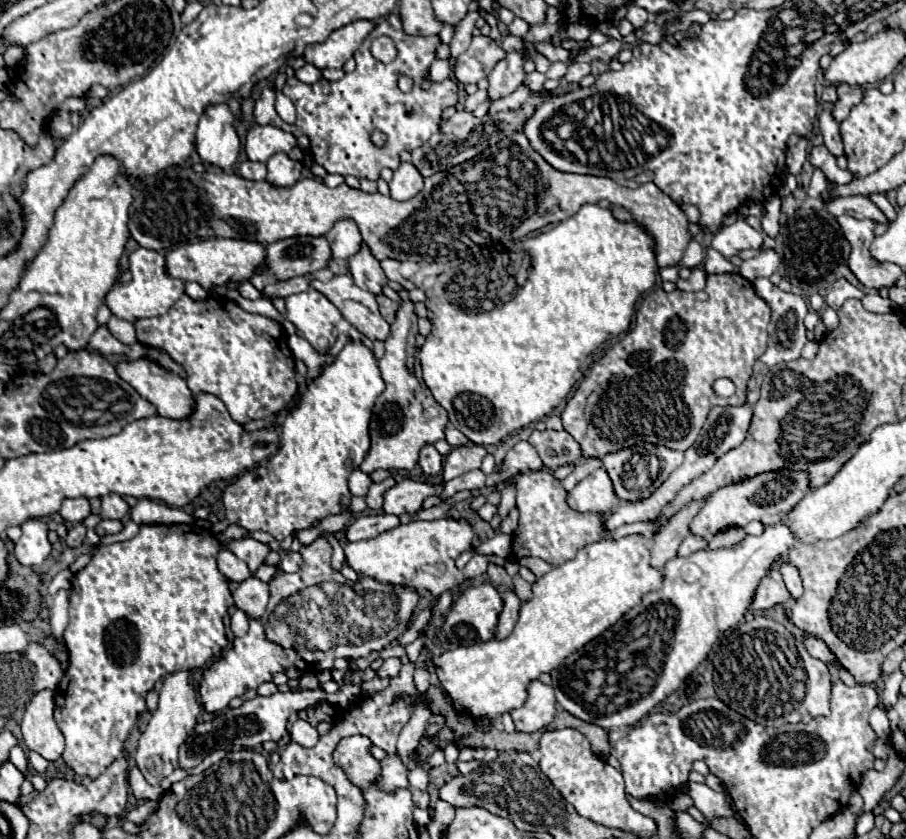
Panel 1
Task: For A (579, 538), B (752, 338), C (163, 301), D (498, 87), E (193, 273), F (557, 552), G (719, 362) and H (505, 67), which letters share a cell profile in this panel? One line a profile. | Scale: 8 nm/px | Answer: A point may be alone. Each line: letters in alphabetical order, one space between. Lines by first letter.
A F
B G
C
D H
E

